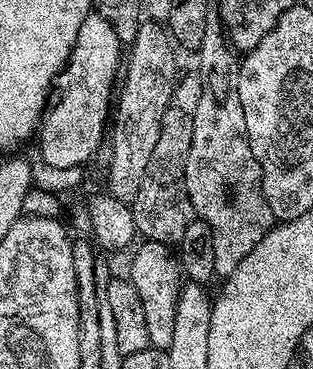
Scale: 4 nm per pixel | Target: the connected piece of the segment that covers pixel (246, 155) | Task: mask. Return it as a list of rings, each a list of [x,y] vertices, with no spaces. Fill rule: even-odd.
[[[211,18],[208,30],[204,30],[204,42],[196,49],[198,56],[197,71],[202,78],[204,94],[200,94],[200,103],[196,105],[192,122],[192,150],[188,150],[188,166],[186,167],[186,185],[188,198],[192,198],[194,215],[203,220],[212,230],[212,238],[216,246],[215,273],[219,277],[231,276],[236,268],[250,254],[264,234],[275,227],[276,221],[262,189],[262,171],[260,162],[256,162],[256,154],[252,154],[250,139],[246,133],[244,122],[244,106],[240,106],[240,56],[226,38],[222,21]]]

